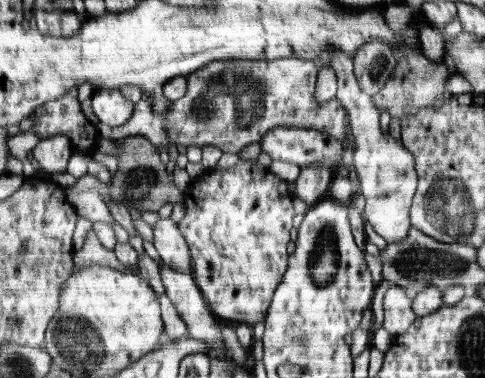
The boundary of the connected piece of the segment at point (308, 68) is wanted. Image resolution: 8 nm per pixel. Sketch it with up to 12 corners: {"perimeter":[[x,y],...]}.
{"perimeter":[[319,59],[210,61],[161,116],[102,137],[225,153],[271,129],[327,130],[347,110],[317,103]]}

